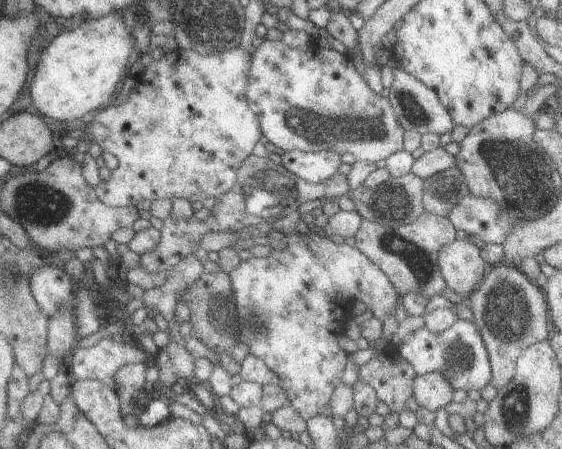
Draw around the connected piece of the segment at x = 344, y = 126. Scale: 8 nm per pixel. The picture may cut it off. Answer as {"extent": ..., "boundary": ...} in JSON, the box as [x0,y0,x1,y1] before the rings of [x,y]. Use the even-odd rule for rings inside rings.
{"extent":[245,38,404,163],"boundary":[[[263,38],[262,43],[258,47],[252,49],[250,53],[251,59],[249,61],[247,71],[247,88],[245,91],[245,98],[248,102],[248,109],[257,117],[259,128],[262,137],[269,141],[269,148],[280,147],[282,151],[298,150],[301,152],[317,152],[320,150],[330,150],[339,156],[344,153],[351,153],[356,160],[376,163],[379,159],[385,160],[391,153],[402,149],[404,130],[397,122],[397,117],[392,111],[388,98],[374,94],[366,84],[363,76],[356,71],[349,55],[341,55],[333,49],[317,48],[312,50],[309,45],[304,48],[291,48],[282,43],[282,40],[268,40]]]}

